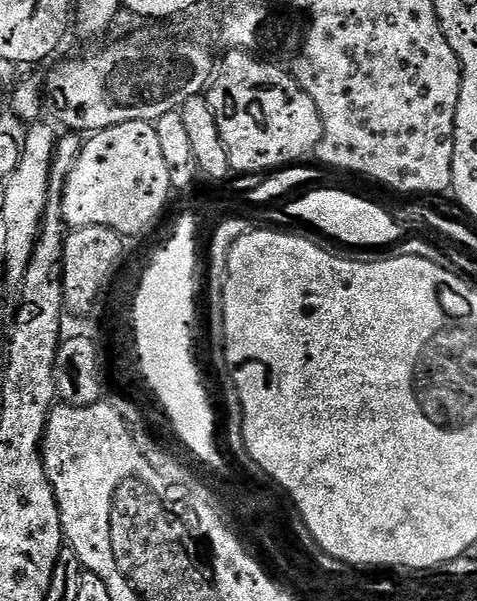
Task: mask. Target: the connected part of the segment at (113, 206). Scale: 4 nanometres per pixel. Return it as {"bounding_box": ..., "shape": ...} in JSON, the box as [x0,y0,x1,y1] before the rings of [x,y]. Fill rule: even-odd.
{"bounding_box":[61,121,173,239],"shape":[[[132,121],[131,123],[119,123],[115,127],[98,129],[92,134],[90,141],[86,140],[81,147],[81,154],[71,167],[71,175],[67,175],[67,183],[63,187],[61,196],[61,206],[63,207],[63,219],[70,230],[82,229],[83,227],[111,227],[111,231],[121,234],[126,239],[137,237],[140,233],[145,233],[161,217],[161,212],[165,209],[165,204],[169,201],[169,193],[173,189],[171,175],[167,175],[167,163],[163,163],[163,150],[159,148],[159,135],[157,134],[156,124],[147,121]]]}

